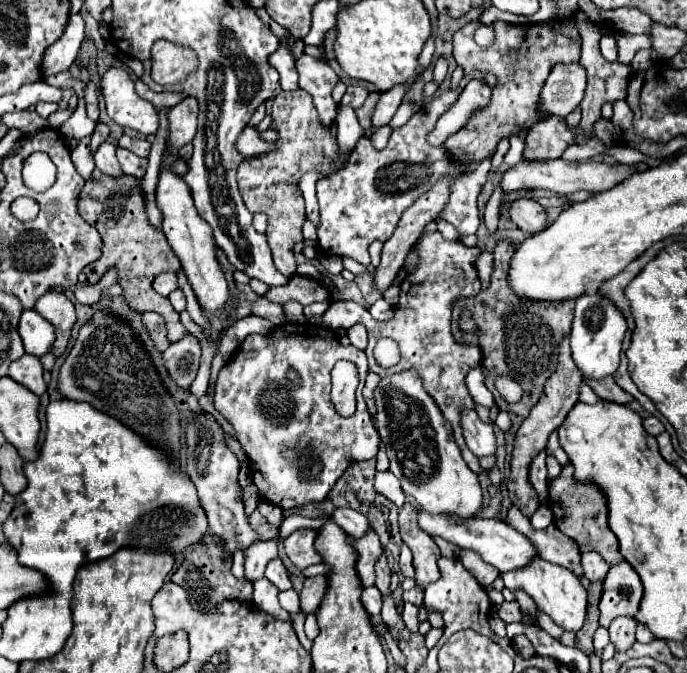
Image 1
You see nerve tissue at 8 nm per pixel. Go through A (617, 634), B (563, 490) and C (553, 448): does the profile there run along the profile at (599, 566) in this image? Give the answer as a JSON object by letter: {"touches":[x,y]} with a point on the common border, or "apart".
{"A":"apart","B":{"touches":[599,555]},"C":"apart"}

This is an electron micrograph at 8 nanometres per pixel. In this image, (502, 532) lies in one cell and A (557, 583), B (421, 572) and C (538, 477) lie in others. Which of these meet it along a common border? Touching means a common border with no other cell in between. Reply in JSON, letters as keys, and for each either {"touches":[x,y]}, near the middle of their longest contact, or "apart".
{"A":{"touches":[521,566]},"B":{"touches":[420,526]},"C":"apart"}

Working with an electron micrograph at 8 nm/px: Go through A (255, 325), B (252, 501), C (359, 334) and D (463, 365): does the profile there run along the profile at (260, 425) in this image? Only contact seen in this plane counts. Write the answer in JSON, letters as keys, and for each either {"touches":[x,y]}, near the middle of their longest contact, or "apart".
{"A":{"touches":[240,343]},"B":{"touches":[256,491]},"C":{"touches":[357,348]},"D":{"touches":[325,326]}}

